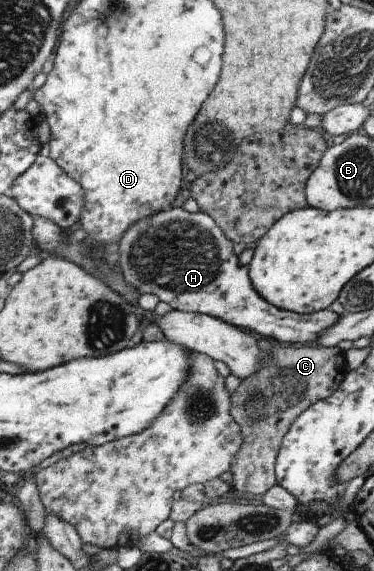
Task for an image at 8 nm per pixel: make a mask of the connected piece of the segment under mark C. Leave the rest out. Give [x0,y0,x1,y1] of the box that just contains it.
[228,346,348,496]

